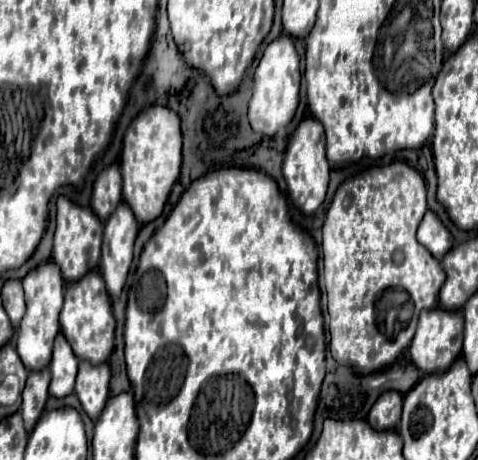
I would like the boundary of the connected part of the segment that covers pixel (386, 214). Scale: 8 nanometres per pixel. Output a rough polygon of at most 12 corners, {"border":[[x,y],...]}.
{"border":[[416,168],[348,178],[322,226],[330,354],[370,374],[446,274]]}

